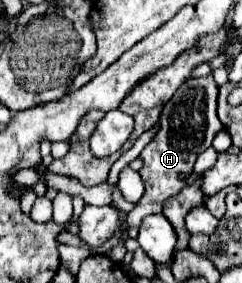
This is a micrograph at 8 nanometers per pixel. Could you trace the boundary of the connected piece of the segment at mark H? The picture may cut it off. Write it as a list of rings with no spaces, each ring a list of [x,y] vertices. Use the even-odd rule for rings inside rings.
[[[187,80],[183,90],[177,90],[169,106],[165,106],[161,114],[161,130],[159,134],[145,146],[141,152],[143,168],[139,170],[139,176],[145,184],[143,198],[135,204],[131,212],[127,212],[127,226],[139,226],[141,220],[149,214],[159,214],[163,208],[163,202],[171,196],[175,196],[187,182],[187,178],[193,172],[193,164],[197,156],[211,146],[215,134],[223,130],[223,124],[217,118],[217,90],[207,88],[205,84],[197,80]],[[191,82],[191,86],[189,86]],[[185,100],[185,102],[183,102]]]

